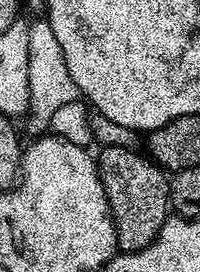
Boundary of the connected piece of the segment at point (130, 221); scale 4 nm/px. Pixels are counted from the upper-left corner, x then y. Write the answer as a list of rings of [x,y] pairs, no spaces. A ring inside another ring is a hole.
[[[105,146],[98,151],[99,179],[105,188],[111,218],[114,220],[117,248],[122,253],[143,250],[156,238],[171,208],[171,183],[168,171],[155,165],[138,149]]]

